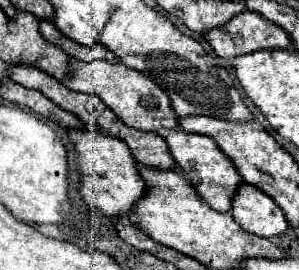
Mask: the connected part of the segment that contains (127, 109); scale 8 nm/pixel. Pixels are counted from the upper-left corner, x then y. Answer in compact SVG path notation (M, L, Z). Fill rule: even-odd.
M71 59L71 73L67 79L63 79L63 85L67 85L71 91L83 91L97 95L109 105L109 109L129 127L141 129L141 131L157 131L157 129L177 129L177 115L171 109L167 93L153 83L143 73L137 73L135 69L129 69L123 63L109 63L109 61L77 61Z

